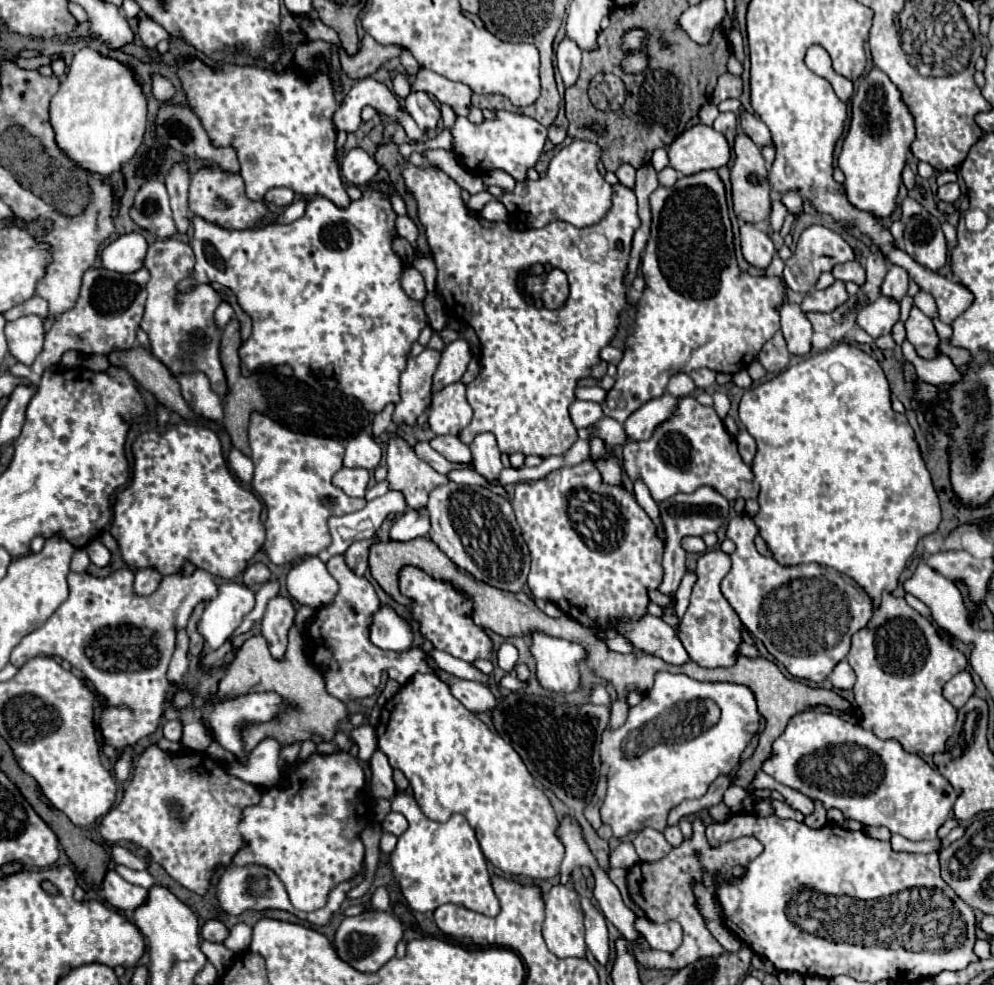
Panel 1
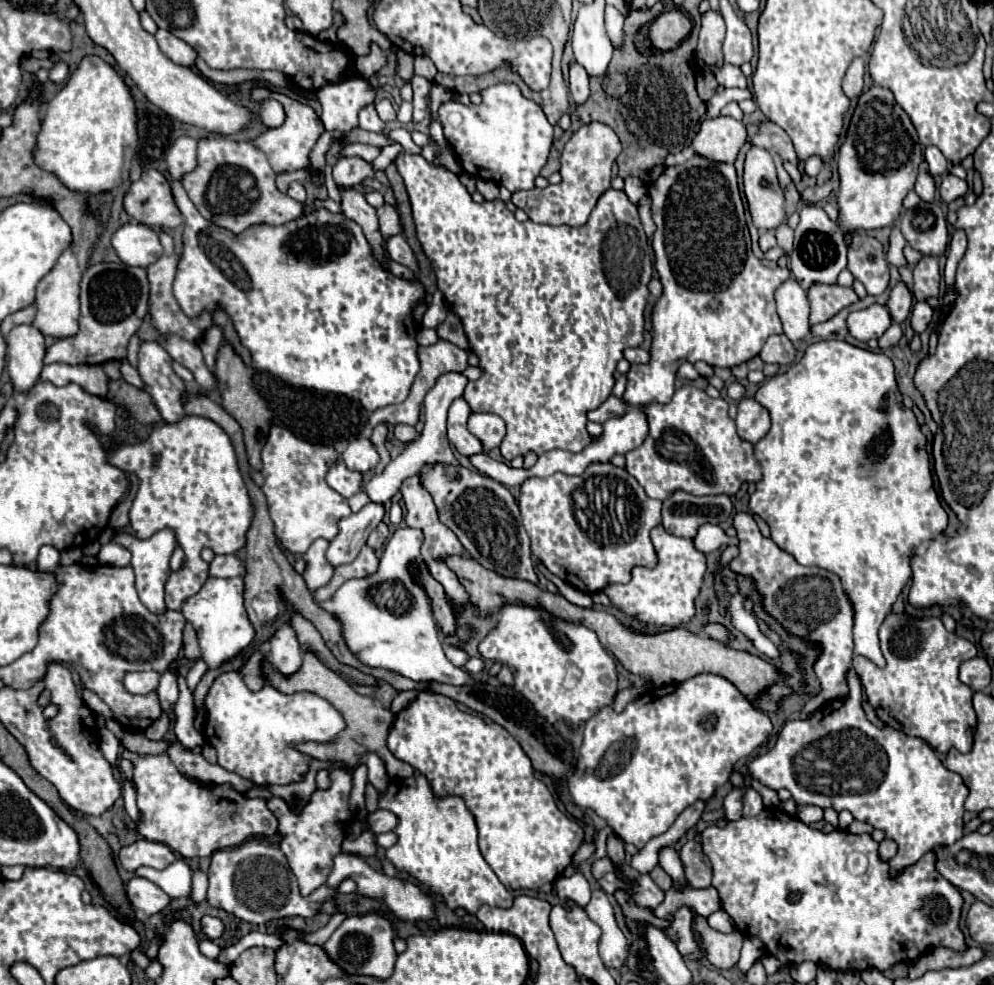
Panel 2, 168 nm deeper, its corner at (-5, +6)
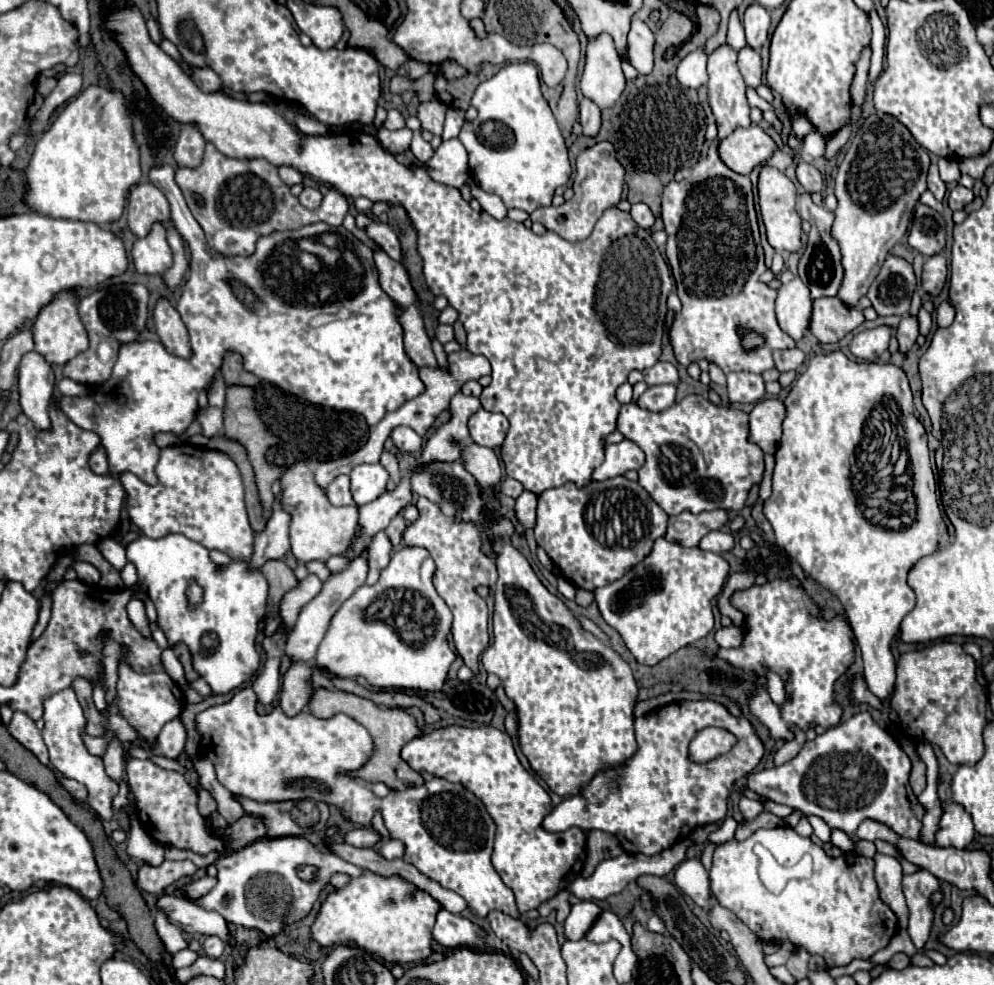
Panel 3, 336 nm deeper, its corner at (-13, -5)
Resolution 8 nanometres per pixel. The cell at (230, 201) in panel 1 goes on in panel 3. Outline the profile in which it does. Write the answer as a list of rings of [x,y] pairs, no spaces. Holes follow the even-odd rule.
[[[207,142],[207,146],[205,146],[205,154],[203,154],[201,166],[197,166],[197,168],[177,168],[175,170],[175,182],[181,188],[183,198],[185,198],[187,206],[189,206],[193,218],[203,228],[207,246],[211,250],[215,250],[217,254],[227,256],[227,258],[253,254],[257,238],[263,236],[263,234],[271,234],[275,230],[297,230],[297,228],[303,228],[307,224],[313,224],[313,222],[327,222],[331,226],[341,226],[343,218],[345,218],[345,214],[349,210],[349,200],[343,198],[343,194],[339,194],[337,190],[329,190],[325,194],[325,198],[323,198],[323,202],[321,202],[319,208],[307,210],[307,208],[303,208],[299,204],[299,198],[295,198],[289,192],[289,186],[279,178],[277,168],[271,166],[267,160],[263,160],[263,158],[235,160],[235,158],[229,158],[229,156],[221,154],[211,142]],[[195,194],[201,194],[205,198],[203,206],[199,206],[195,202],[195,198],[193,198]]]

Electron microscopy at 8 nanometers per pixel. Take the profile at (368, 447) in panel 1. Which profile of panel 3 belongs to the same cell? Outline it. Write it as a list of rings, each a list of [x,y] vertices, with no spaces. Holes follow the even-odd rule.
[[[361,464],[351,472],[351,494],[355,506],[369,504],[385,494],[389,474],[381,464]]]

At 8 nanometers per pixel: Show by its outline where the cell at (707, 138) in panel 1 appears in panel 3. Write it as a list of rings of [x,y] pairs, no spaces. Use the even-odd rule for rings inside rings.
[[[751,124],[729,134],[719,144],[719,156],[733,172],[751,174],[757,164],[765,164],[773,156],[775,148],[773,138],[761,126]]]

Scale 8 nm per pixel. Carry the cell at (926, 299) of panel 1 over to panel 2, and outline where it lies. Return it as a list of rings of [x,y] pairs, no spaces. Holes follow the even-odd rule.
[[[923,257],[915,267],[913,267],[913,295],[917,301],[925,301],[927,297],[939,297],[939,287],[941,287],[941,273],[937,265],[937,257]]]

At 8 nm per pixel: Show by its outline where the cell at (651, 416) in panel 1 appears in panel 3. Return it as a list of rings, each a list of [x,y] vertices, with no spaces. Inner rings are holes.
[[[623,440],[619,444],[609,444],[605,448],[603,464],[595,468],[593,480],[607,480],[625,474],[627,470],[639,470],[643,462],[645,462],[645,454],[635,442]]]

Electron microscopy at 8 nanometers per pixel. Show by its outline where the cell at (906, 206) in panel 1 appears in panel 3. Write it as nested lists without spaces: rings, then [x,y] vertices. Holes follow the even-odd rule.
[[[935,162],[929,166],[927,190],[929,190],[937,200],[943,200],[943,196],[945,196],[945,192],[947,192],[947,186],[945,186],[945,182],[939,178],[939,170],[937,170],[937,164],[935,164]]]

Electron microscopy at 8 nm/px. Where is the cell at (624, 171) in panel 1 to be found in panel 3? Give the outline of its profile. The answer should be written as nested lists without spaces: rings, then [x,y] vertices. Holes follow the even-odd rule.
[[[643,202],[633,204],[633,208],[631,208],[631,218],[635,220],[637,226],[641,226],[641,228],[645,228],[645,230],[649,230],[649,228],[655,224],[655,216],[651,214],[649,206],[643,204]]]

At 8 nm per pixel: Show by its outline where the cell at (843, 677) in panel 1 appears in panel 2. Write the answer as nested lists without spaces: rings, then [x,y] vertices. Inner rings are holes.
[[[849,669],[845,681],[849,685],[849,697],[845,697],[845,701],[839,701],[839,711],[833,711],[831,717],[819,719],[819,733],[817,715],[813,715],[811,719],[787,721],[777,737],[775,747],[753,759],[749,765],[749,773],[753,779],[759,779],[763,785],[771,789],[789,789],[799,805],[817,805],[821,809],[833,807],[835,811],[847,809],[853,813],[857,821],[865,821],[877,829],[883,829],[887,833],[887,839],[895,839],[899,843],[897,855],[889,861],[891,873],[895,873],[915,863],[925,851],[937,847],[939,843],[955,843],[963,837],[963,803],[967,799],[969,789],[963,783],[961,775],[949,771],[937,759],[935,751],[927,743],[923,743],[923,739],[909,737],[893,727],[879,729],[871,725],[861,707],[861,683],[857,673]],[[833,729],[855,731],[825,733]]]

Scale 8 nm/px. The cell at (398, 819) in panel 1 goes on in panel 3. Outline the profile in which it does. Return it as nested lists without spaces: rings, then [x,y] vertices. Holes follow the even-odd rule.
[[[355,828],[343,834],[343,842],[355,846],[355,848],[373,848],[381,836],[373,828]]]

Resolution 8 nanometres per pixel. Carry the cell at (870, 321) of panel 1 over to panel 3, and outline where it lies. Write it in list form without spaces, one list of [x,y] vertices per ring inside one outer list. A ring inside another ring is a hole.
[[[889,326],[863,330],[853,338],[853,342],[849,344],[849,350],[855,358],[873,362],[877,356],[881,356],[887,350],[889,338],[891,338],[891,328]]]

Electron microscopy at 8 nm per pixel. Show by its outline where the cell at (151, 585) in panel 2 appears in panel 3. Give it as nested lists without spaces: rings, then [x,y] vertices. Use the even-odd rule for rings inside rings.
[[[169,534],[165,538],[147,538],[141,536],[127,546],[127,560],[135,564],[139,574],[139,584],[147,590],[157,608],[159,626],[165,632],[171,644],[183,642],[187,644],[195,672],[211,686],[213,694],[229,694],[247,682],[259,668],[259,652],[255,646],[259,620],[265,616],[267,604],[267,580],[259,568],[253,568],[247,562],[233,560],[227,566],[219,566],[209,558],[209,550],[197,542],[191,542],[183,534]],[[191,582],[197,582],[203,590],[203,600],[197,606],[191,606],[187,600],[186,590]]]

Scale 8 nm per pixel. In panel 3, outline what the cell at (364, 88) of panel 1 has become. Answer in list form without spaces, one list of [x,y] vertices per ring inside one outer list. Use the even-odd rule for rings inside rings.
[[[457,138],[441,142],[435,156],[425,164],[425,168],[431,178],[435,178],[435,182],[461,188],[469,178],[467,150]]]

